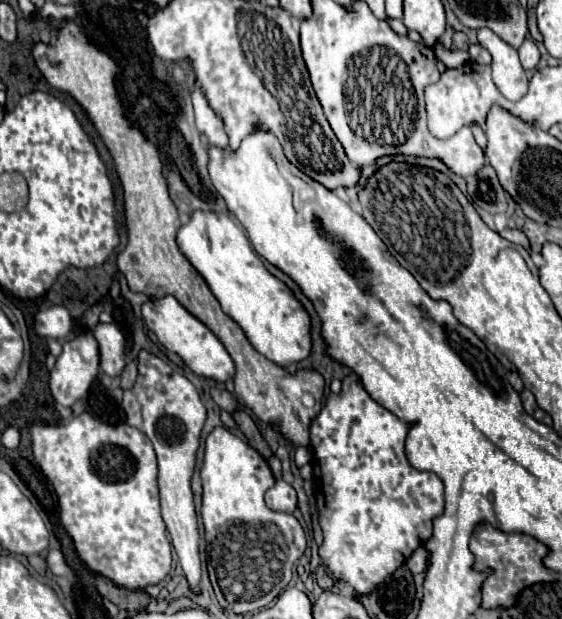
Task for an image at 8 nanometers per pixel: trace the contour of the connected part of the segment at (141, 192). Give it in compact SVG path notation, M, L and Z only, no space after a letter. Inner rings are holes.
M75 22L63 24L57 34L57 42L51 44L35 44L33 56L53 88L71 94L81 108L87 112L89 120L97 128L103 144L113 156L115 170L119 174L125 198L125 222L127 222L127 246L117 256L117 266L125 274L129 288L133 292L143 292L149 298L163 298L167 294L175 296L183 308L187 308L193 316L197 316L223 344L229 356L235 362L235 394L251 408L251 412L265 424L271 424L275 432L285 436L289 442L297 446L309 448L309 426L311 420L319 414L321 398L323 398L323 376L315 370L297 370L295 374L287 374L283 366L261 356L243 330L231 320L219 306L217 298L199 276L199 272L191 266L191 262L179 252L175 236L181 226L175 204L169 198L167 182L161 174L161 160L157 148L145 140L145 136L123 116L123 106L119 94L115 90L115 60L95 48L83 30ZM311 392L315 396L315 406L305 408L301 404L301 396Z

